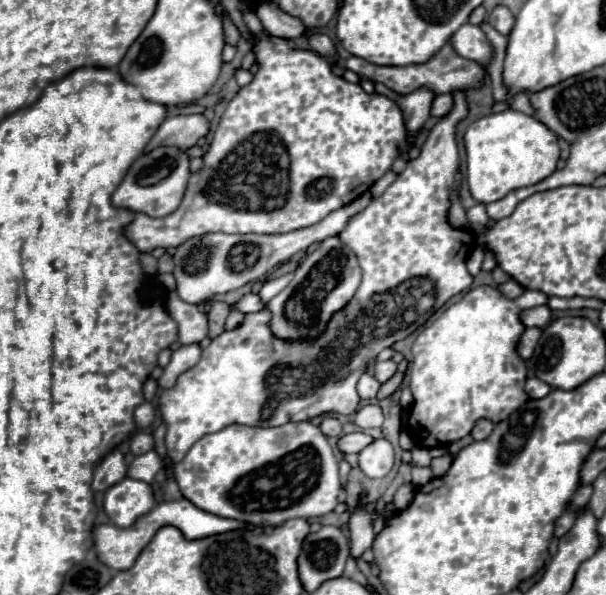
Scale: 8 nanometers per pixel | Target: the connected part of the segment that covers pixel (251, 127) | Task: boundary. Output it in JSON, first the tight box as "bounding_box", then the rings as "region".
{"bounding_box":[126,36,408,252],"region":[[[256,36],[258,44],[254,46],[254,54],[256,54],[256,62],[258,62],[258,72],[254,76],[254,80],[248,86],[242,86],[240,92],[228,102],[226,112],[222,114],[222,120],[214,132],[214,140],[208,148],[208,152],[204,154],[204,168],[200,172],[194,172],[190,182],[188,182],[188,190],[186,196],[180,204],[180,208],[174,214],[168,214],[166,218],[146,218],[146,214],[136,214],[134,222],[126,228],[126,236],[130,238],[130,242],[140,250],[140,252],[152,252],[154,248],[162,246],[162,248],[176,248],[182,242],[186,242],[186,238],[200,238],[202,234],[210,234],[210,232],[224,232],[224,234],[284,234],[284,232],[292,232],[298,228],[306,228],[312,226],[316,222],[320,222],[322,218],[326,218],[330,212],[346,206],[348,202],[352,202],[354,198],[358,198],[360,194],[364,194],[366,190],[372,188],[372,184],[382,178],[386,174],[386,170],[392,166],[394,158],[400,154],[400,150],[408,150],[408,140],[406,140],[406,128],[404,128],[404,116],[398,108],[396,102],[392,102],[390,98],[382,96],[382,94],[366,94],[362,90],[360,84],[350,84],[344,78],[336,76],[330,70],[330,64],[318,56],[316,52],[310,50],[292,50],[292,52],[280,52],[274,48],[274,44],[262,36]]]}

